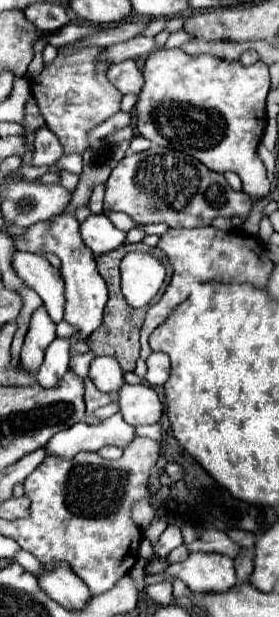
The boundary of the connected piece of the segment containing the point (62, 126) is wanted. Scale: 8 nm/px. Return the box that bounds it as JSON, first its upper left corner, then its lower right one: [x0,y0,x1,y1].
[31,43,123,153]

